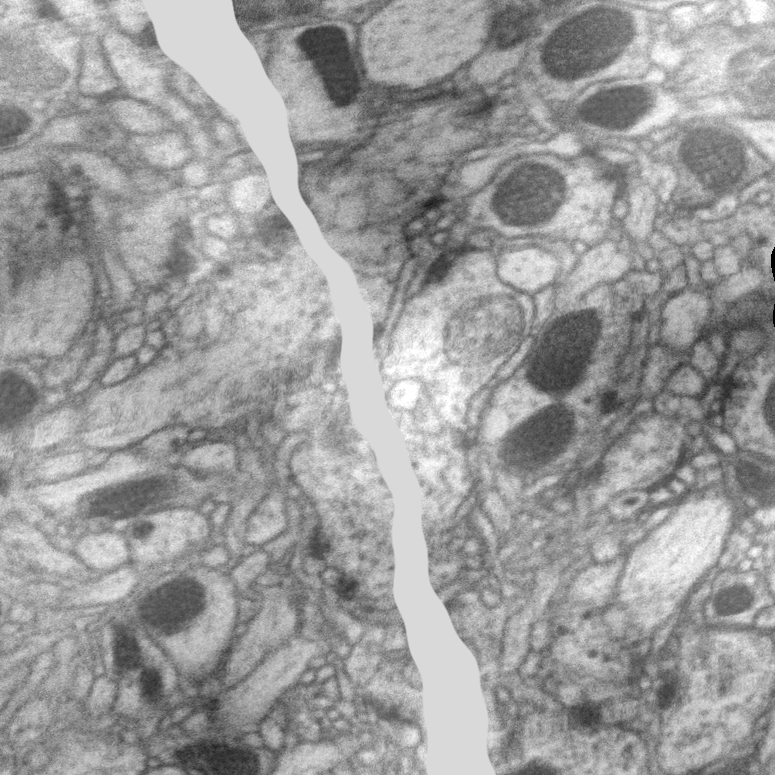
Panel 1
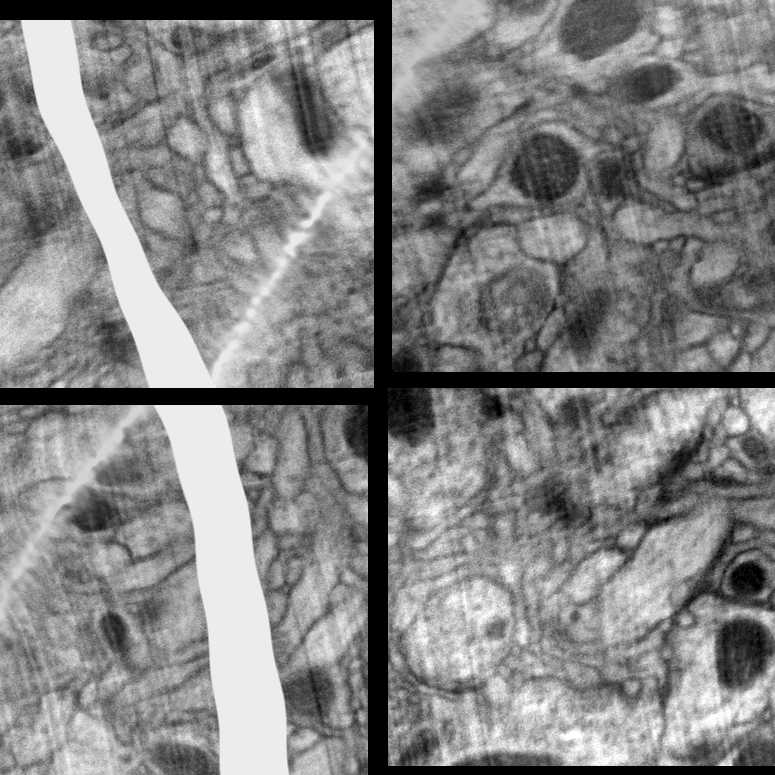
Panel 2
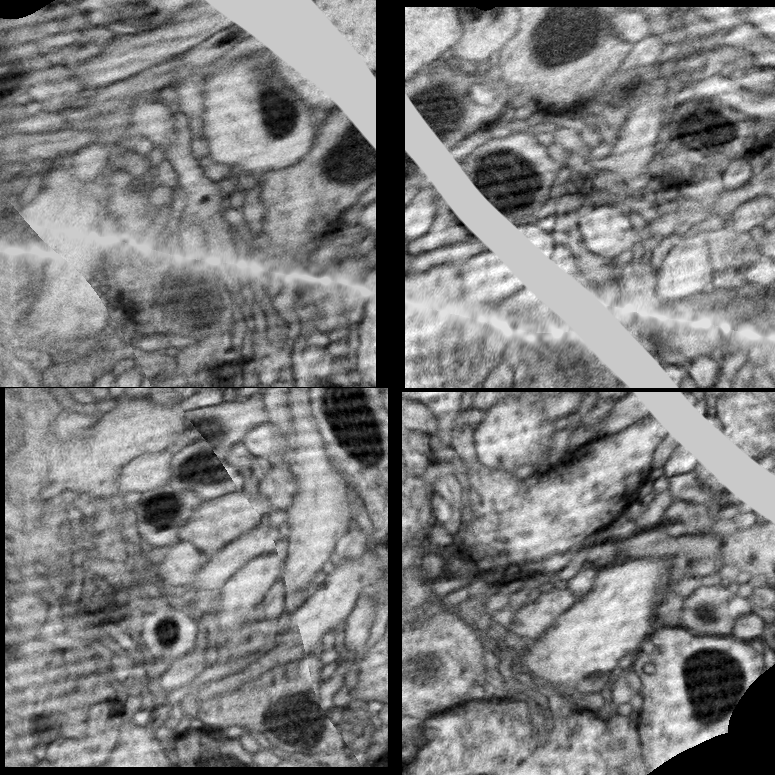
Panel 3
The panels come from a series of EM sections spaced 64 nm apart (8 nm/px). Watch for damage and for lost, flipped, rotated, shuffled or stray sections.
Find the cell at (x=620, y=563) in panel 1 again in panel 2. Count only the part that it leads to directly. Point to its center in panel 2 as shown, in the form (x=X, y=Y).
(x=587, y=581)

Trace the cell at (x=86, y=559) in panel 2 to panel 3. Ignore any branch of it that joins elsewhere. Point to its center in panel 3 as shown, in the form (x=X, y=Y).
(x=183, y=565)

